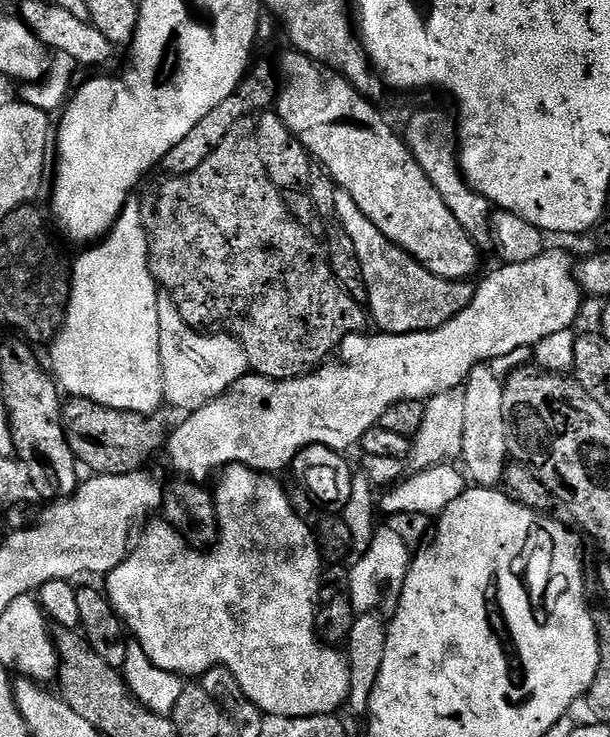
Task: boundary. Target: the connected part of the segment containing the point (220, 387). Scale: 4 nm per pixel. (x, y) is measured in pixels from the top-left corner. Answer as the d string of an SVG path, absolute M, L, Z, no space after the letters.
M166 294L158 302L158 346L162 366L164 404L181 408L181 413L197 412L249 375L244 347L223 330L191 328L178 314L178 306Z

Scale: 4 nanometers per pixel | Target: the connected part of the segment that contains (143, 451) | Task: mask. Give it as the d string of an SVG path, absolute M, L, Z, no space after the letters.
M72 398L63 405L62 419L68 445L77 461L89 473L97 476L121 476L139 472L144 463L163 449L166 444L166 428L159 415L144 416L140 412L114 410L93 400Z

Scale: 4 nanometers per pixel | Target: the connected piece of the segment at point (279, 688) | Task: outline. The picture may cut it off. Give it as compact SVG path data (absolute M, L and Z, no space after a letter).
M232 464L223 469L215 481L214 499L216 501L216 526L218 535L216 543L210 550L193 548L186 543L177 532L163 519L156 518L140 533L140 542L114 571L107 573L108 588L106 595L112 604L112 609L119 614L124 627L130 633L131 639L146 650L146 658L167 672L181 678L199 678L211 668L225 668L238 678L238 686L242 686L242 694L254 702L260 711L270 716L330 716L339 713L347 705L350 694L350 670L347 655L339 647L329 646L316 634L316 609L320 602L320 578L322 575L322 557L320 547L316 545L316 535L312 533L308 521L302 519L290 506L285 485L280 485L275 475L266 472L255 472L244 464Z

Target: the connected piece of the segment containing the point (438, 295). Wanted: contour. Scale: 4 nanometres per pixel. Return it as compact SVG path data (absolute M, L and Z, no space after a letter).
M336 191L334 207L338 209L338 218L346 234L350 234L350 242L354 242L368 291L366 307L372 311L372 320L380 327L377 329L381 333L405 336L411 332L432 332L466 310L474 291L468 280L447 280L438 278L438 274L430 274L430 270L426 270L412 255L390 242L390 238L386 238L386 234L382 234L382 230L378 230L362 210L358 210L350 194Z

